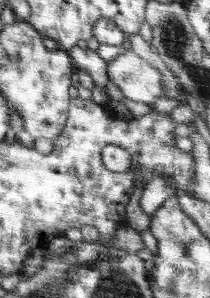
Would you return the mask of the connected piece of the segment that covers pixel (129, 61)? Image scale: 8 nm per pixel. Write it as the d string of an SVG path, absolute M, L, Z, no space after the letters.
M131 50L107 62L103 73L119 87L124 97L135 102L152 105L157 98L164 98L163 75L159 75L159 70Z

